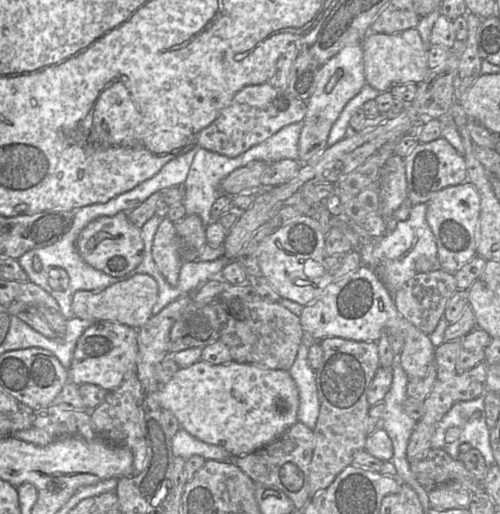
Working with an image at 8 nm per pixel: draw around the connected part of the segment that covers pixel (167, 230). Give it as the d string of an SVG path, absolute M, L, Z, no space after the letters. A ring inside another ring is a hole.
M163 218L153 240L152 257L166 281L176 285L182 265L174 223Z

